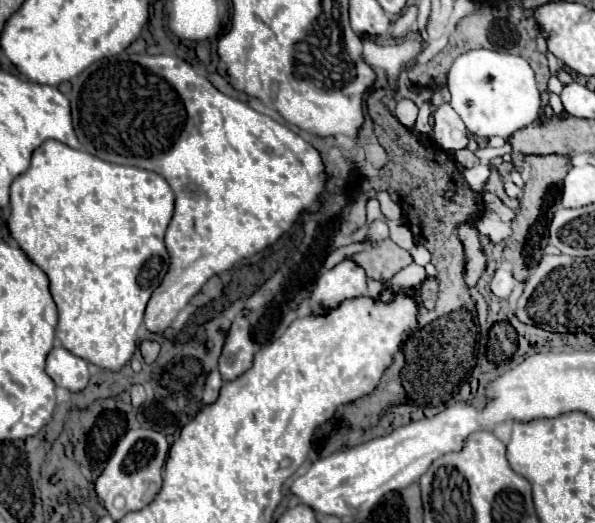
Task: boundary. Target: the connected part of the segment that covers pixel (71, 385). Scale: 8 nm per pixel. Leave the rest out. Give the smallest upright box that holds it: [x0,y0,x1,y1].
[46,346,88,392]

